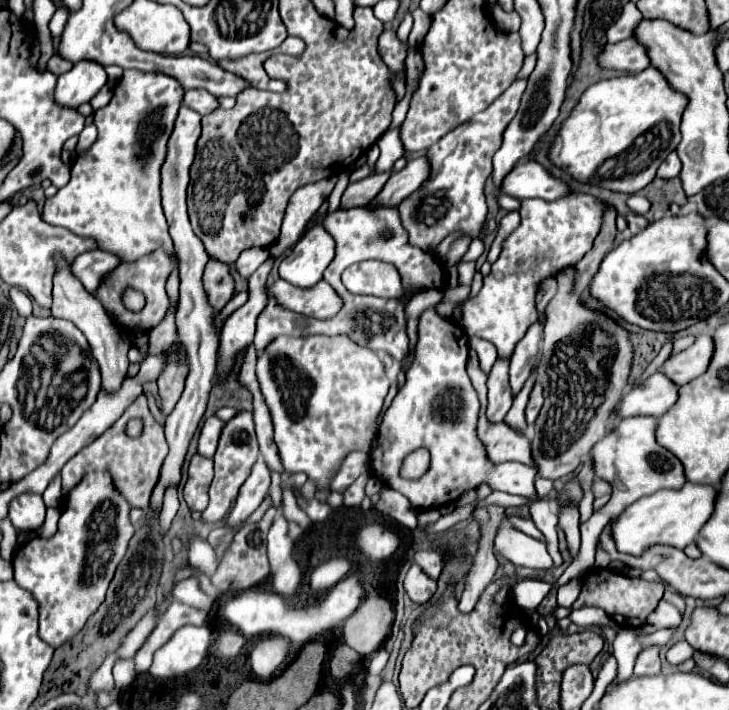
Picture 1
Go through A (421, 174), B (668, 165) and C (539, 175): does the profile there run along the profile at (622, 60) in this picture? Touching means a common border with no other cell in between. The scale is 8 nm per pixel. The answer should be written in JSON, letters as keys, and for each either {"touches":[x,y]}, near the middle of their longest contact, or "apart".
{"A":"apart","B":"apart","C":"apart"}

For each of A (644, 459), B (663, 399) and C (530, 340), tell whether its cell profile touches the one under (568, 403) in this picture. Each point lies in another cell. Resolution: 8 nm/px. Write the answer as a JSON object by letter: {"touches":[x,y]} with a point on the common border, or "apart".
{"A":{"touches":[597,442]},"B":{"touches":[622,396]},"C":{"touches":[540,346]}}

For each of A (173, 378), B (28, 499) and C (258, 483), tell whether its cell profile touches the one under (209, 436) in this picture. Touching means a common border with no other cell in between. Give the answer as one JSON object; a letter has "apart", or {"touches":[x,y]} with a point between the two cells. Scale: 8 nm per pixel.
{"A":"apart","B":"apart","C":"apart"}

